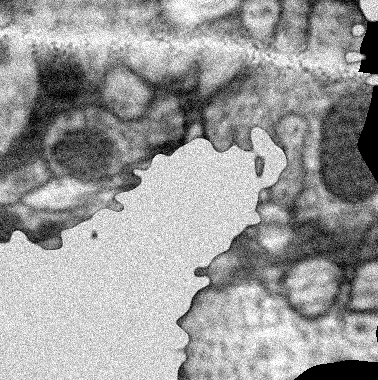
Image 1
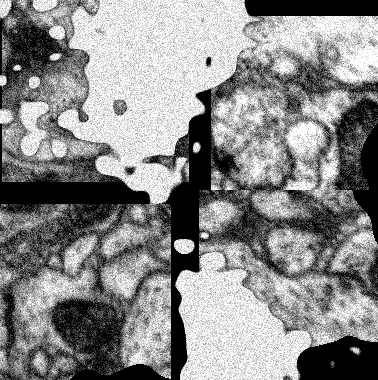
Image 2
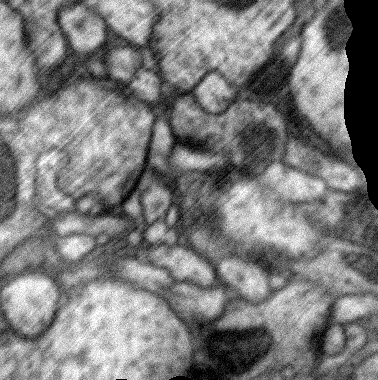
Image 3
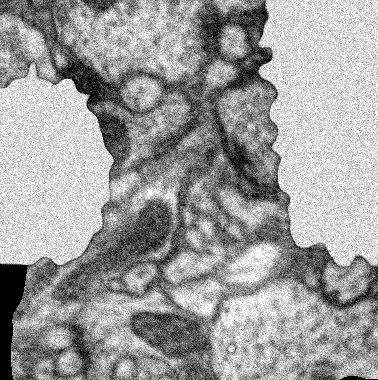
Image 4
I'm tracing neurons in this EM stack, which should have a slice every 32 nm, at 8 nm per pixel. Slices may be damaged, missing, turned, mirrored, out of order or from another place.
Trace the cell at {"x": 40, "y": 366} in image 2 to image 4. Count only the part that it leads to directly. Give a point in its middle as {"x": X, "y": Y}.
{"x": 125, "y": 368}

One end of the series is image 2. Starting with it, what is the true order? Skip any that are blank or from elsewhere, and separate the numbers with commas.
2, 4, 1, 3

